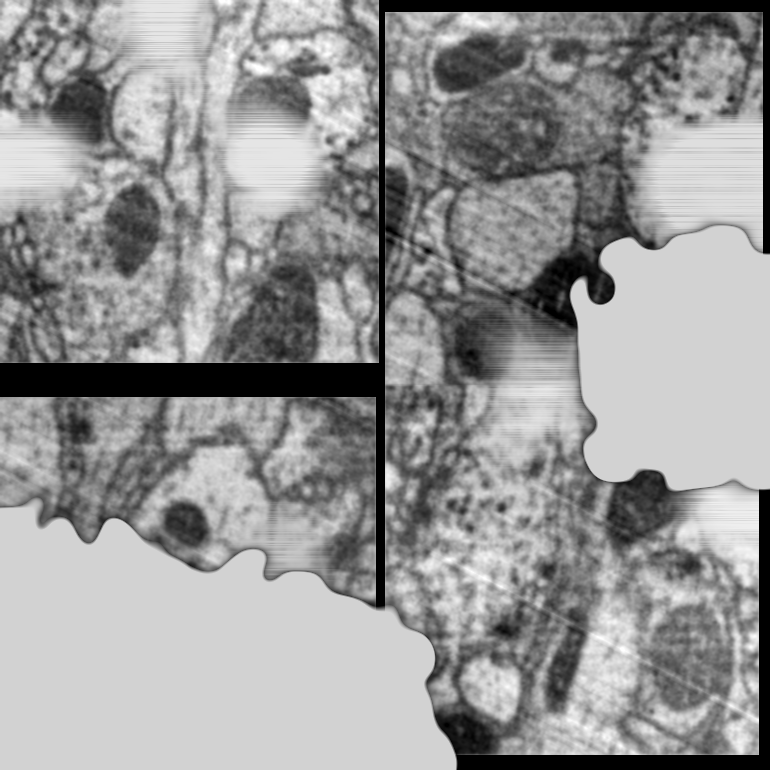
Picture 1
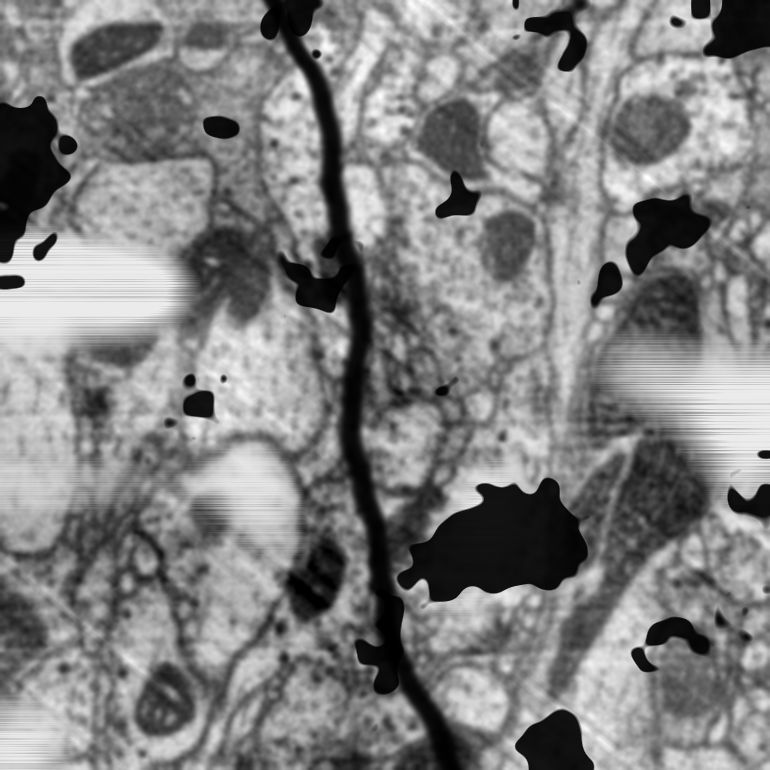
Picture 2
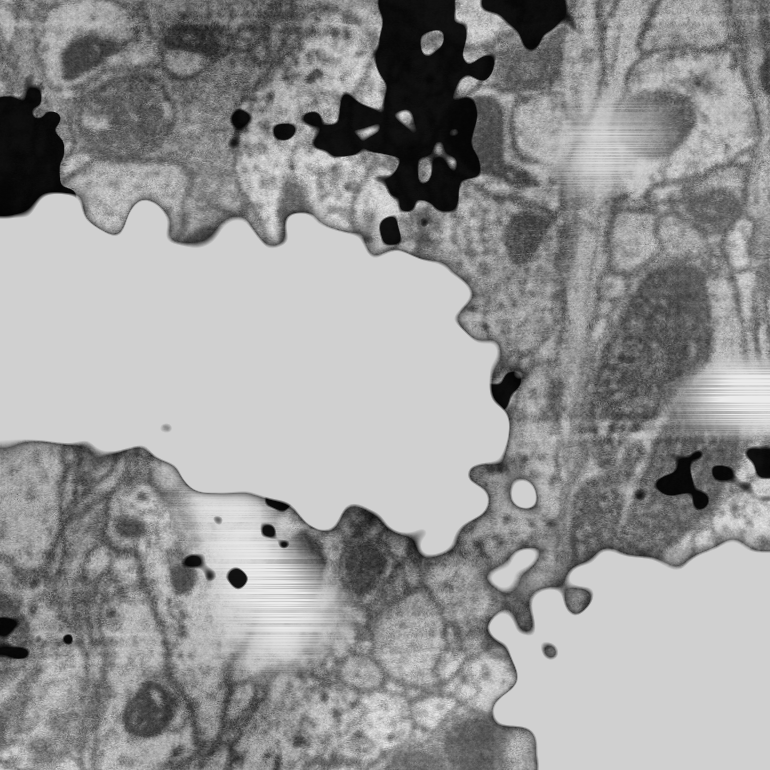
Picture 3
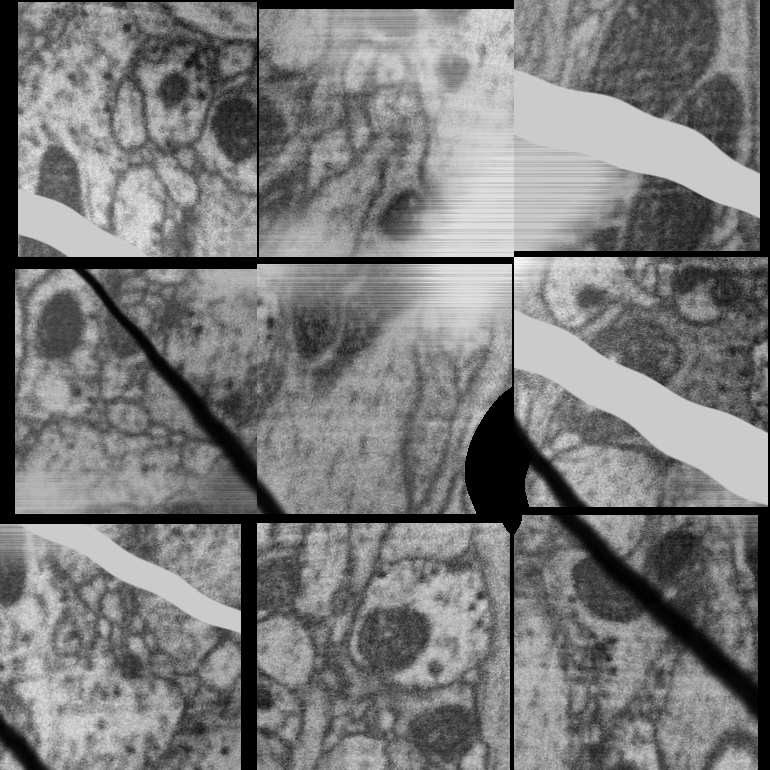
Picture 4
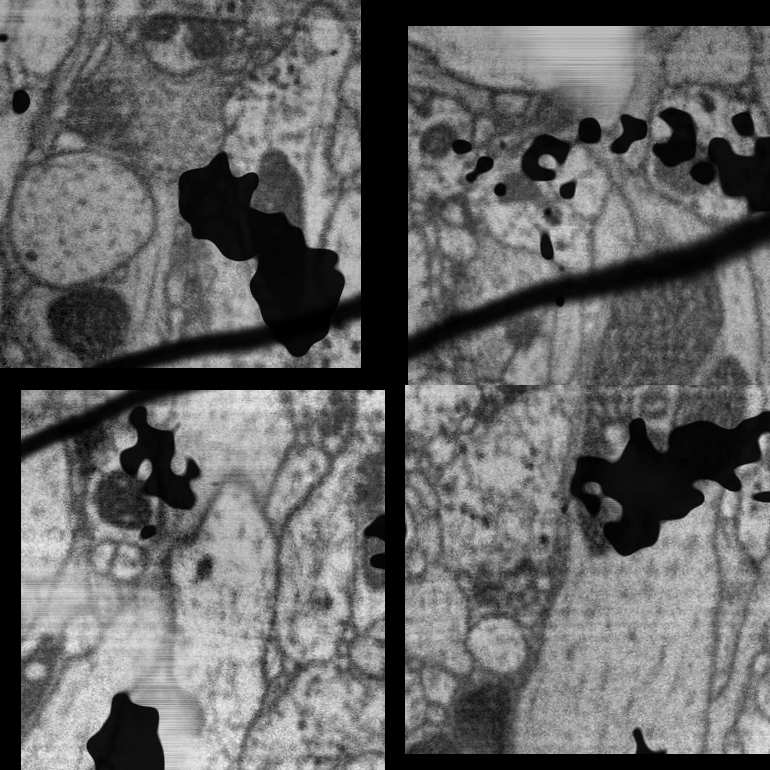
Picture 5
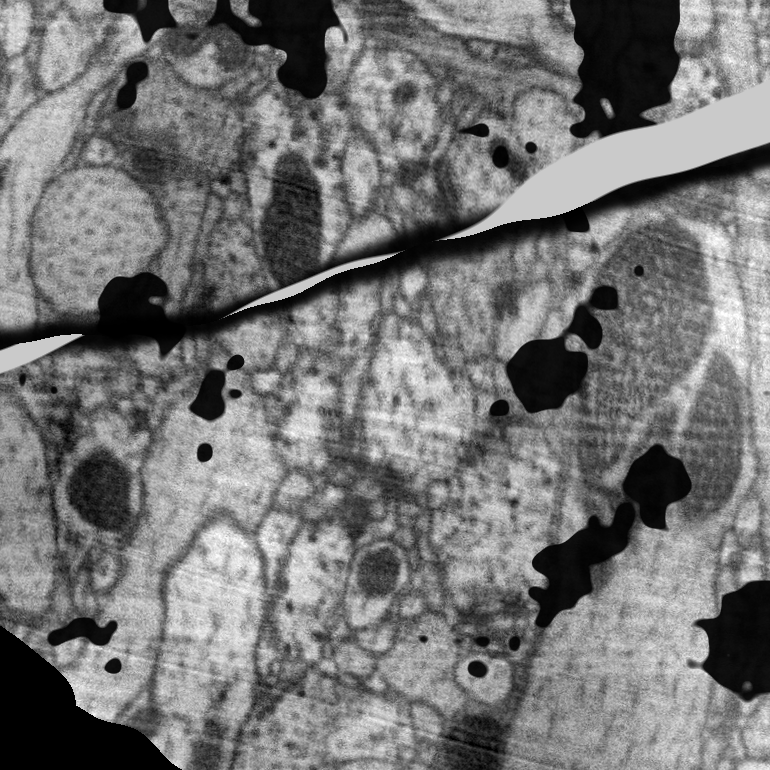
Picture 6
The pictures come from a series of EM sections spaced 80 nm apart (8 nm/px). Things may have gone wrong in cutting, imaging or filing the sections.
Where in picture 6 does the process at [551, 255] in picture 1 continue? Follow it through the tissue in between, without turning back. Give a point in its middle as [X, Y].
[95, 231]

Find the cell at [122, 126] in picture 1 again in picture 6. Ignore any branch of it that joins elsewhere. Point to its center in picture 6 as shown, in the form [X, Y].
[544, 123]

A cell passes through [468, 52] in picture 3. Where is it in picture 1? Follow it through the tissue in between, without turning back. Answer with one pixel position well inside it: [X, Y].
[71, 52]

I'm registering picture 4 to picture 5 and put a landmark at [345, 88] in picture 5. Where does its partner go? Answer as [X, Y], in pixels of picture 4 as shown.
[126, 72]

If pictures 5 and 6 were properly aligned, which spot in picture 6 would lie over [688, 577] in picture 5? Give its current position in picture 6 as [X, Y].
[681, 623]

